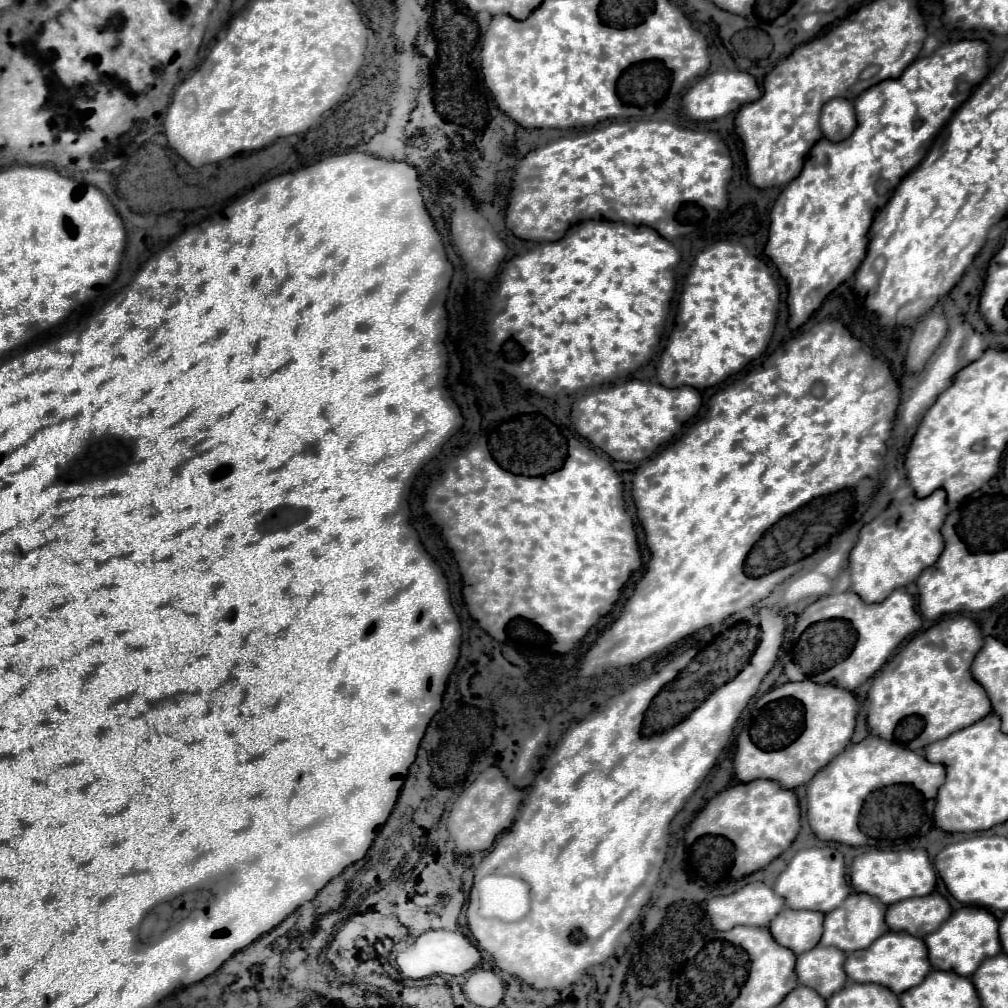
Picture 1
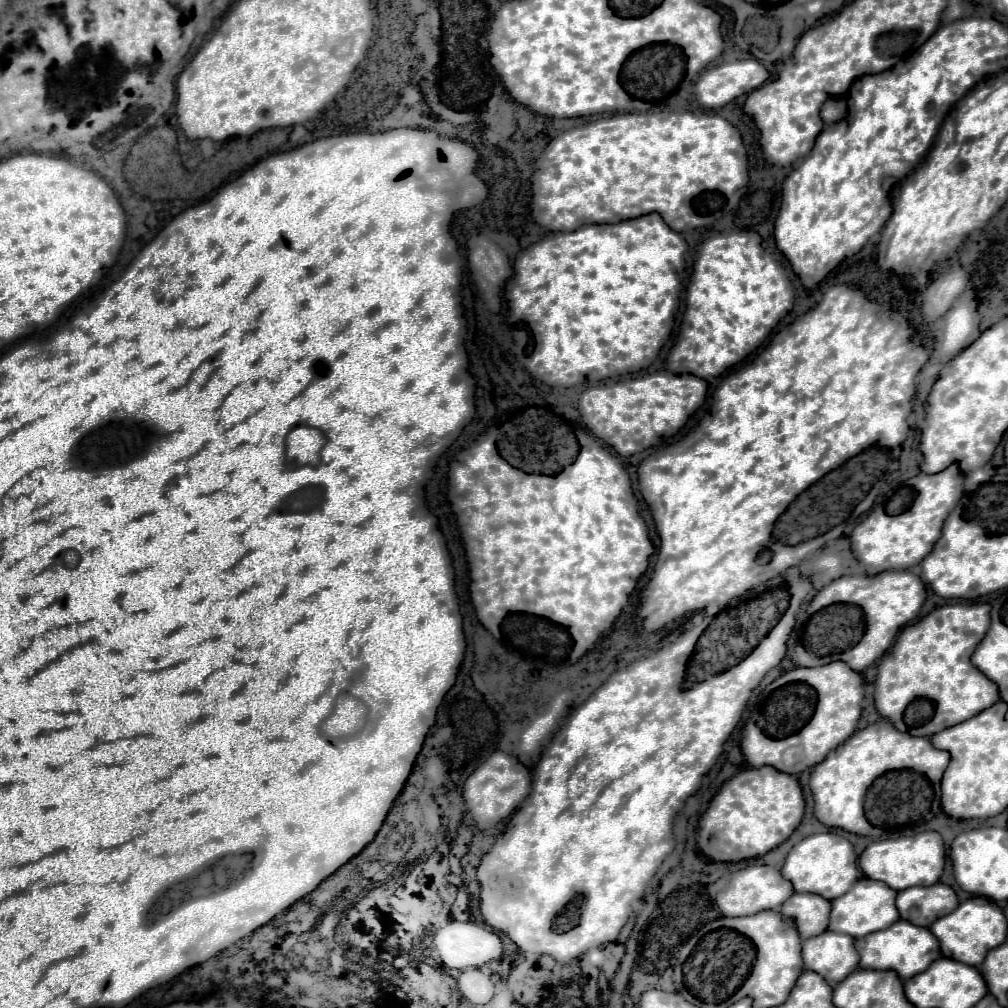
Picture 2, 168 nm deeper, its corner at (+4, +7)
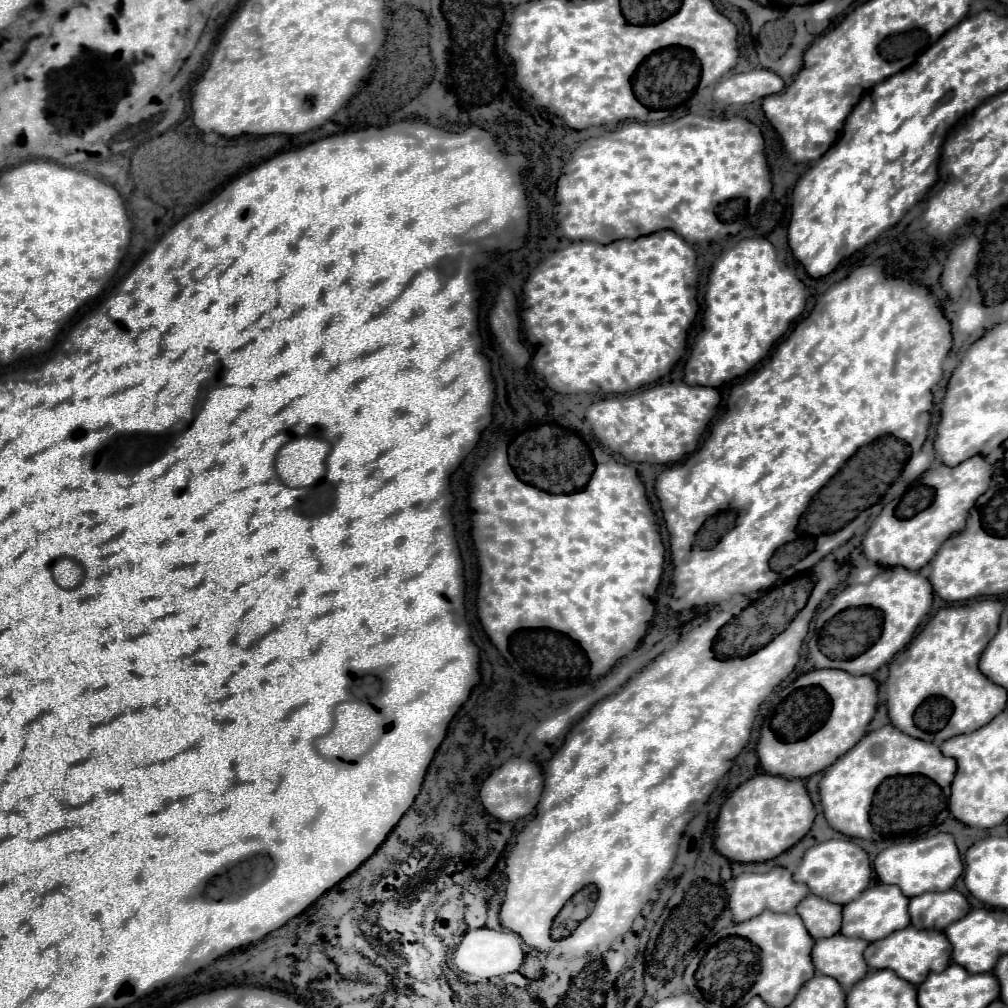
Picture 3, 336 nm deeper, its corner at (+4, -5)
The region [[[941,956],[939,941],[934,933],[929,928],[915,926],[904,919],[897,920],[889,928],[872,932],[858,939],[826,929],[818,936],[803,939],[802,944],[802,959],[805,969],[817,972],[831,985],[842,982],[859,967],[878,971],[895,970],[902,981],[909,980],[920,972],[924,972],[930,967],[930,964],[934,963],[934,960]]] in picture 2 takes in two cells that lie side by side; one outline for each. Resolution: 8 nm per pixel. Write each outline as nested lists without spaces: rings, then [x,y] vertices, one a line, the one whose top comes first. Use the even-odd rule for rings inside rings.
[[[904,919],[897,920],[889,928],[855,939],[855,948],[859,955],[859,967],[878,971],[895,970],[902,981],[924,972],[942,956],[939,941],[929,928],[915,926]]]
[[[827,929],[818,936],[803,939],[802,959],[806,970],[817,972],[831,985],[842,982],[851,972],[859,969],[859,955],[855,948],[855,939],[850,935],[831,932]]]

